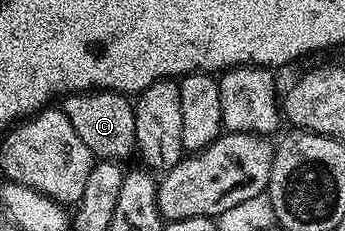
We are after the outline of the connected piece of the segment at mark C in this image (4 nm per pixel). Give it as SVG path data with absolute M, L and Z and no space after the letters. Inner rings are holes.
M91 89L68 95L59 109L71 120L71 128L79 132L79 140L91 148L94 159L124 163L125 158L134 157L137 148L133 107L134 103L120 90Z

